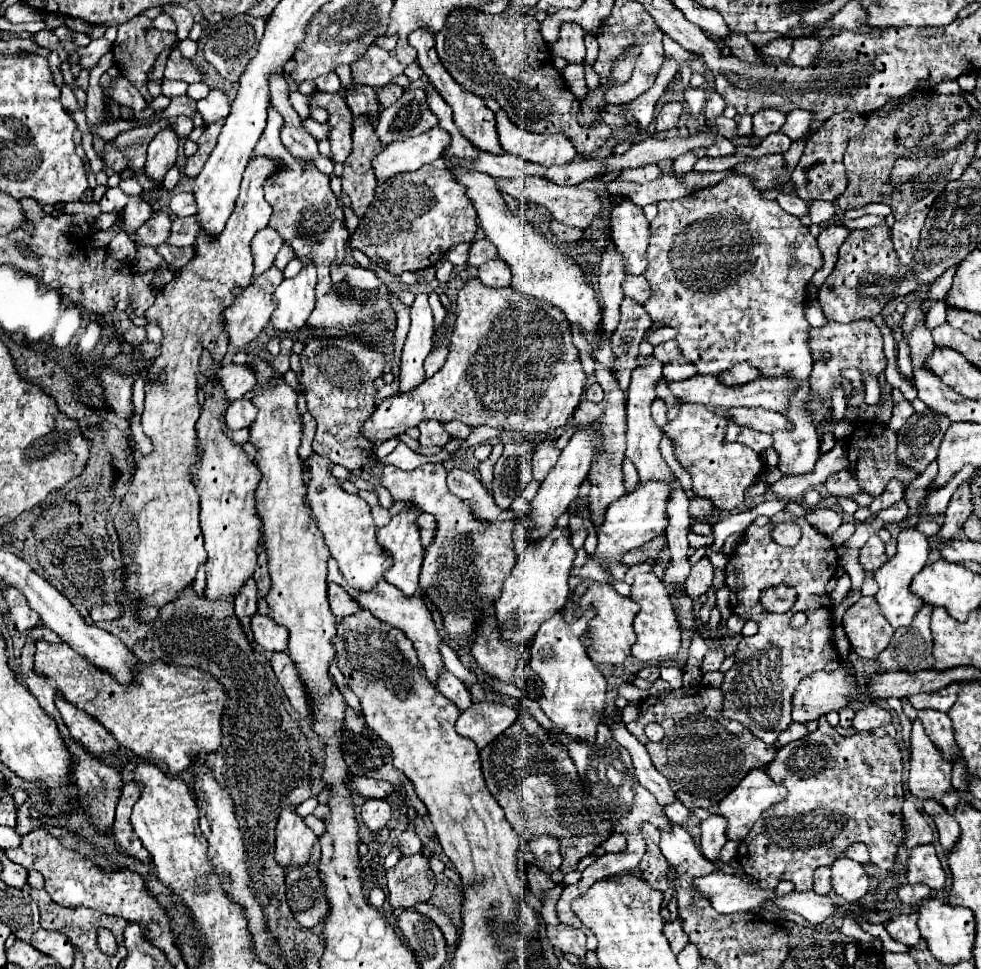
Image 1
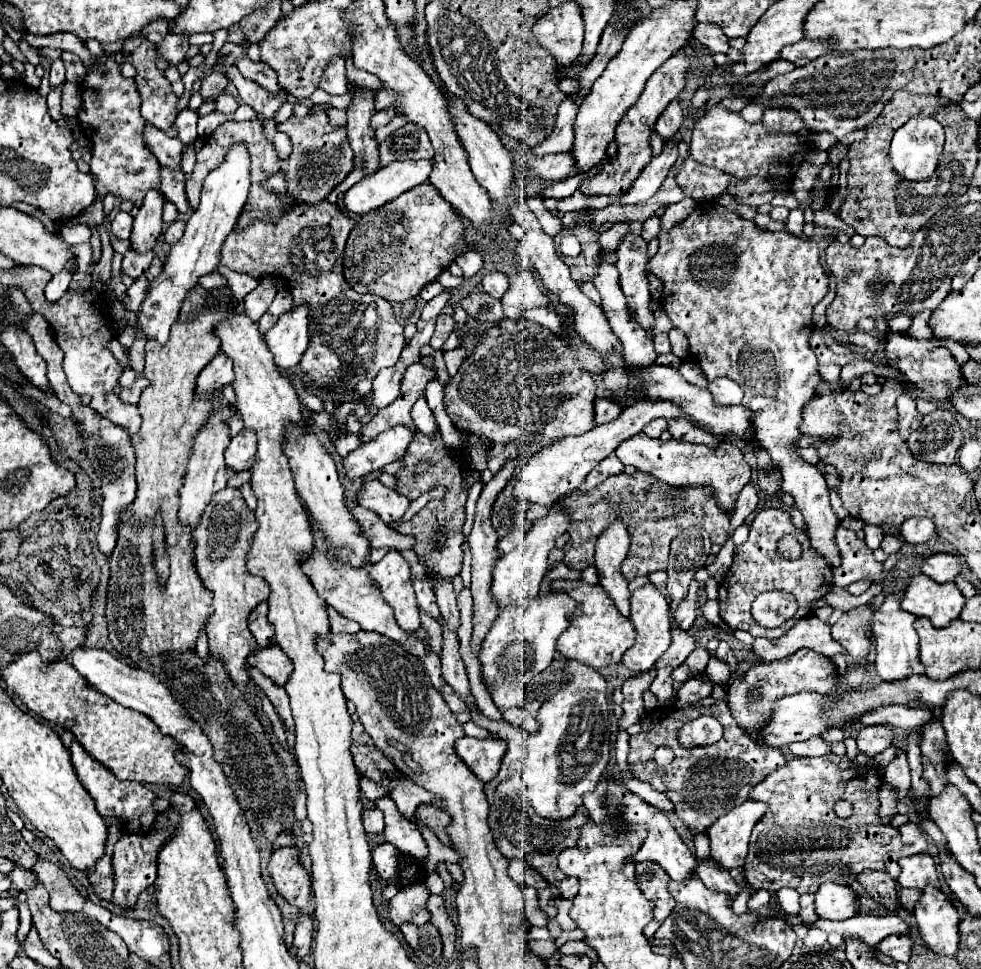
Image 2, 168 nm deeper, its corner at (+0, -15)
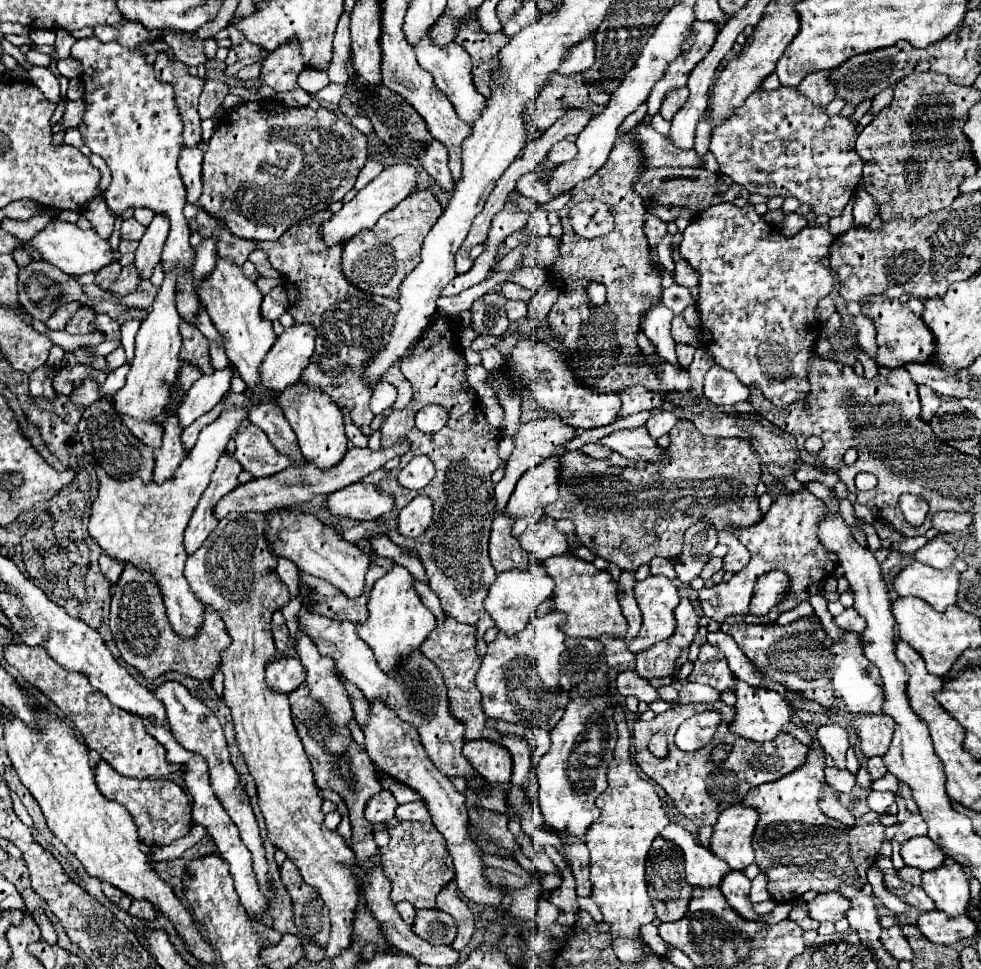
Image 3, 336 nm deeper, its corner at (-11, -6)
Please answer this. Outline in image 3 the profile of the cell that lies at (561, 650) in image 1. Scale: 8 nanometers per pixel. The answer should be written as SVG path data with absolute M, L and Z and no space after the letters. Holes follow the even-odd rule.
M611 695L575 697L567 703L561 721L549 731L551 747L539 765L539 807L543 821L561 835L575 835L585 841L587 827L599 817L595 799L607 789L607 767L617 743L613 713Z

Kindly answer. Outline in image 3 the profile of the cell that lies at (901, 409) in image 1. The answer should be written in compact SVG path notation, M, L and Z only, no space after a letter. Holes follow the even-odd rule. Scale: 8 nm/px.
M919 387L919 399L921 399L921 419L927 423L937 413L941 397L937 397L929 387Z

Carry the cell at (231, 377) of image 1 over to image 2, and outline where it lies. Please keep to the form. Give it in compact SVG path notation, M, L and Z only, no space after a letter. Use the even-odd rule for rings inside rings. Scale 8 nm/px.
M222 406L218 412L214 412L210 416L210 420L206 422L206 426L202 428L200 434L196 434L194 438L194 454L188 462L188 470L186 470L186 478L184 478L184 486L180 488L180 524L188 526L190 530L196 528L196 524L200 524L200 518L206 510L206 506L210 504L212 494L216 494L218 490L226 488L228 482L228 474L226 474L226 462L224 462L224 450L230 444L230 430L226 426L228 418L232 418L232 408L234 406Z

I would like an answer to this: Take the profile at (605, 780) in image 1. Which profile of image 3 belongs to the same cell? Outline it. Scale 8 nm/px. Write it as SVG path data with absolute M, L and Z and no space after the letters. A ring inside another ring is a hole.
M669 823L659 833L659 837L663 837L665 841L673 841L681 849L681 853L687 861L685 873L687 873L689 885L713 887L713 885L721 883L725 873L729 873L727 863L723 863L717 855L711 855L711 849L697 843L693 839L693 835L687 829L683 829L681 825Z

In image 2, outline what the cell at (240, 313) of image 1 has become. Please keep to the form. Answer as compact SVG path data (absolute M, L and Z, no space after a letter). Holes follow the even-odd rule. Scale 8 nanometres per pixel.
M218 354L196 378L196 394L214 394L216 390L222 390L226 384L232 384L232 380L232 362L224 354Z

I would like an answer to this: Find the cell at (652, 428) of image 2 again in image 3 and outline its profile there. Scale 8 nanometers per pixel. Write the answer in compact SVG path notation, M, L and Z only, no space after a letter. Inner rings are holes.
M657 411L647 419L647 431L651 437L659 439L661 435L669 433L677 423L677 415L673 411Z

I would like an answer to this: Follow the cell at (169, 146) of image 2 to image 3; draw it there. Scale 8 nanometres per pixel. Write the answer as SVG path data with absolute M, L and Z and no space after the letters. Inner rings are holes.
M183 147L179 155L179 173L187 187L187 201L195 203L201 195L201 163L203 151L199 147Z

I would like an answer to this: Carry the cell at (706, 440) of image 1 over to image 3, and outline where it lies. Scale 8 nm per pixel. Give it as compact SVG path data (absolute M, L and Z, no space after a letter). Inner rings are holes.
M645 427L635 429L621 429L613 431L611 435L603 437L601 443L631 461L645 461L645 463L661 463L667 457L667 449L661 449L651 435L647 435Z

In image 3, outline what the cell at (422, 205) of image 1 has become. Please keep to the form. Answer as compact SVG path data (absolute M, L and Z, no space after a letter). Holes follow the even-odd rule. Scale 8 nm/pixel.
M417 189L407 199L403 199L395 209L381 215L379 223L371 231L363 231L363 235L355 235L345 245L343 251L343 273L345 277L359 289L371 295L383 297L399 297L399 283L419 265L419 251L425 235L433 227L433 223L441 217L443 207L431 189Z

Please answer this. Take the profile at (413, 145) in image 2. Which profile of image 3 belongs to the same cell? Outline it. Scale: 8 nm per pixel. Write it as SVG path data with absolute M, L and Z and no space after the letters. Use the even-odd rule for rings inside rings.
M431 139L431 143L427 143L427 147L423 147L423 151L419 151L419 159L417 163L445 189L451 191L453 189L453 177L449 173L447 167L447 149L443 147L443 143L439 143L437 139Z

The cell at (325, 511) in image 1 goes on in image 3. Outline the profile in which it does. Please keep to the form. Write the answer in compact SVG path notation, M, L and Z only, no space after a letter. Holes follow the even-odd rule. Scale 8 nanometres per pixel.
M301 381L287 387L287 391L281 393L279 403L283 407L285 419L297 435L297 443L305 459L309 459L323 471L335 467L347 453L347 437L343 431L343 417L339 407L325 393L321 393L319 389L311 389Z

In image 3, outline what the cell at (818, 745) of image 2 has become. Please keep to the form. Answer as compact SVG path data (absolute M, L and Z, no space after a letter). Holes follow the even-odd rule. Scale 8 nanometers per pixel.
M823 725L817 729L817 741L821 749L835 759L837 767L845 767L845 751L849 747L849 735L839 725Z

